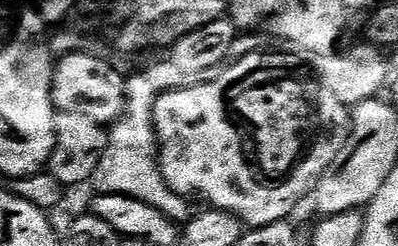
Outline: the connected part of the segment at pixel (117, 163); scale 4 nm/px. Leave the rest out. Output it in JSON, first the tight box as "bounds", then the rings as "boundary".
{"bounds":[91,63,195,225],"boundary":[[[153,63],[126,78],[125,114],[108,128],[109,144],[95,169],[91,187],[98,195],[122,195],[141,201],[143,205],[151,205],[151,209],[157,209],[171,222],[184,225],[193,218],[195,208],[186,196],[175,193],[163,177],[157,132],[153,129],[153,106],[164,91],[190,86],[191,77],[178,67],[165,63]]]}

